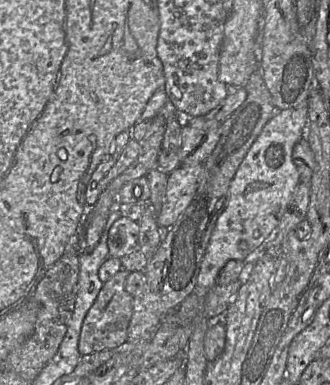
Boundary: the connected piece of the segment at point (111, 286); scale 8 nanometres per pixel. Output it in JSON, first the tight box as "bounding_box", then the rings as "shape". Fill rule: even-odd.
{"bounding_box":[78,269,134,356],"shape":[[[121,269],[112,278],[103,283],[102,289],[82,323],[78,342],[78,350],[81,356],[106,349],[114,350],[126,342],[134,299],[125,289],[125,282],[129,273]]]}

